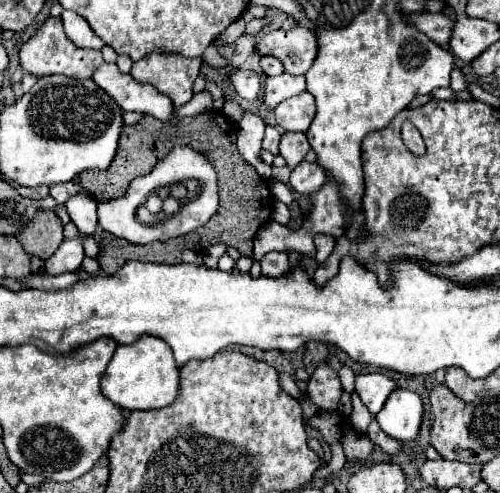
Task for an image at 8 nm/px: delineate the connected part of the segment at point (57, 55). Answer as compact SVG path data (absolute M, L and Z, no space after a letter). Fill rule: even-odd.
M49 17L37 29L37 33L27 43L23 43L19 57L21 57L21 67L27 73L33 73L37 77L59 73L59 75L67 75L67 77L73 77L73 79L89 79L93 75L93 71L103 63L101 51L81 49L81 47L73 45L73 41L65 35L63 23L61 23L59 17Z

